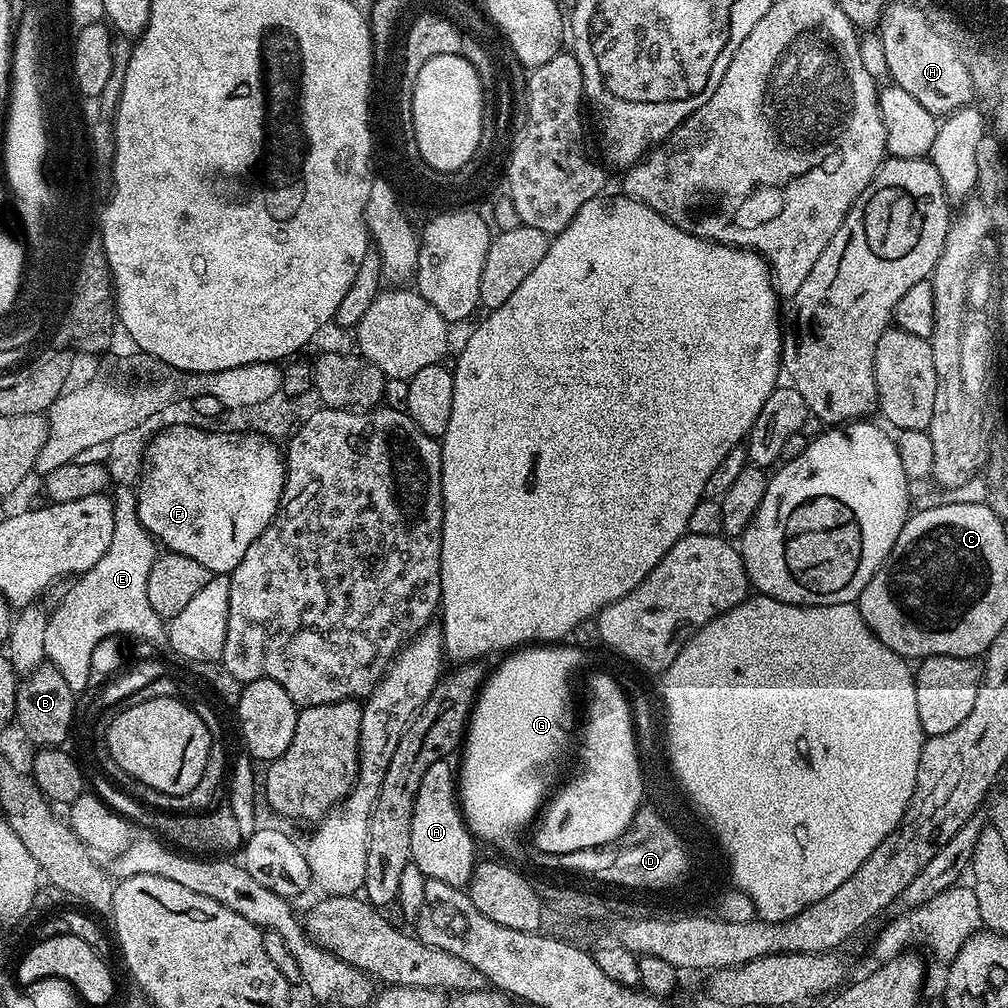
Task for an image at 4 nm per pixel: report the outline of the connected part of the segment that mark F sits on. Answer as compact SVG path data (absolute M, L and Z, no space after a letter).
M170 425L153 437L144 452L143 472L134 488L136 514L144 529L152 535L152 539L163 545L167 551L186 554L186 558L194 558L194 562L202 562L202 566L206 566L206 570L210 570L214 574L231 574L238 566L238 562L242 562L246 550L250 550L250 546L266 530L266 526L270 526L270 522L276 516L276 511L280 509L280 502L284 499L285 467L286 460L282 455L281 445L256 432L207 433L206 430L200 430L190 425Z

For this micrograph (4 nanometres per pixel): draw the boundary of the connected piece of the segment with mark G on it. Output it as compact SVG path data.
M549 642L547 644L536 644L535 646L524 646L511 654L505 655L504 660L496 669L491 669L490 675L485 679L477 697L476 704L472 707L472 715L468 718L466 735L462 741L462 753L464 761L458 764L458 799L460 811L464 813L464 820L468 829L472 831L481 841L501 840L504 844L512 844L519 832L524 832L537 819L542 805L545 803L548 792L548 779L552 776L552 763L564 752L568 744L568 719L572 716L572 679L576 671L584 664L585 649L576 647L571 642Z

